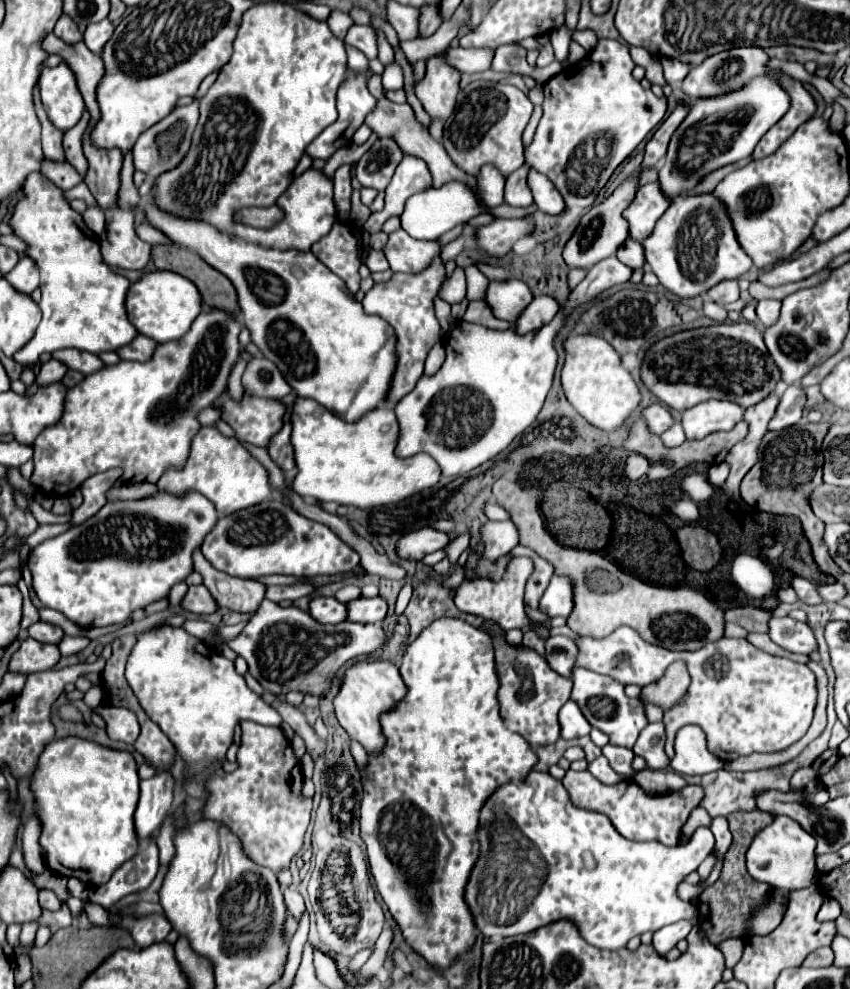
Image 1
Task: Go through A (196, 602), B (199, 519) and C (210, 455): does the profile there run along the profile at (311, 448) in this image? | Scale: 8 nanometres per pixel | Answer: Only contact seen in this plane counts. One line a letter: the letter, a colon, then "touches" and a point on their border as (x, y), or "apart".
A: apart
B: apart
C: apart

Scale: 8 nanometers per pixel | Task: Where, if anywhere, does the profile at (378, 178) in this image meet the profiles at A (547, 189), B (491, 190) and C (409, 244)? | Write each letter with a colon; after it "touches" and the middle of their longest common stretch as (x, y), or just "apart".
A: apart
B: apart
C: apart

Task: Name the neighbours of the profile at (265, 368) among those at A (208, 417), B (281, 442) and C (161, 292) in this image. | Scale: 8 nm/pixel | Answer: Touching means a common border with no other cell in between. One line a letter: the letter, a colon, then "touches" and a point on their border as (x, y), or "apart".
A: apart
B: apart
C: apart

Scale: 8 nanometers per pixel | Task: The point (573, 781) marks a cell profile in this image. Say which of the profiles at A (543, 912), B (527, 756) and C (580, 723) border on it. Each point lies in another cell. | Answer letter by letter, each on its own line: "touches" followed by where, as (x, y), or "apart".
A: touches (612, 822)
B: apart
C: apart

